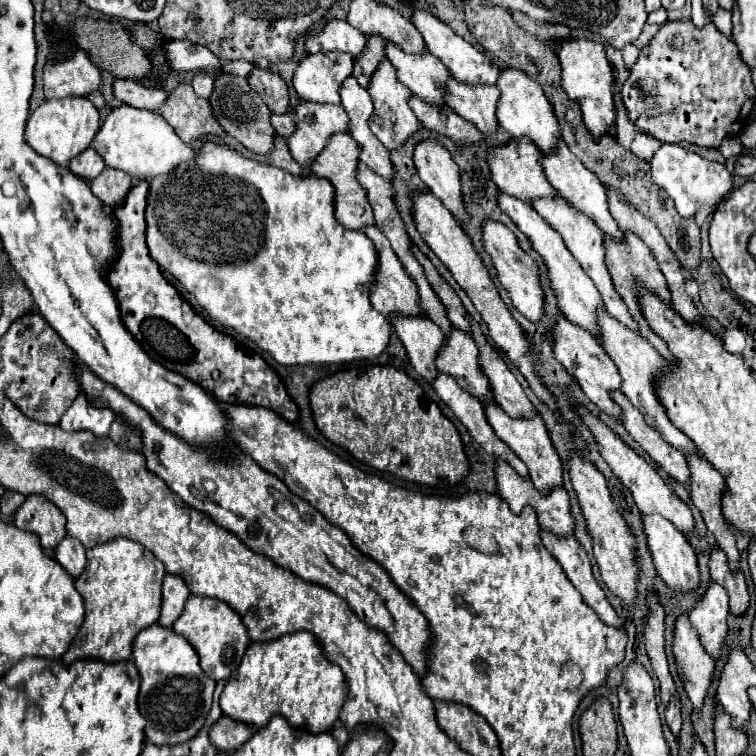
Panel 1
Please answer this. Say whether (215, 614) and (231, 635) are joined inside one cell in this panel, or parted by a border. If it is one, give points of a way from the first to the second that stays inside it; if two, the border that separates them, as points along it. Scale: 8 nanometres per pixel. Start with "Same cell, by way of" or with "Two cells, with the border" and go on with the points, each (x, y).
Same cell, by way of (223, 625)

